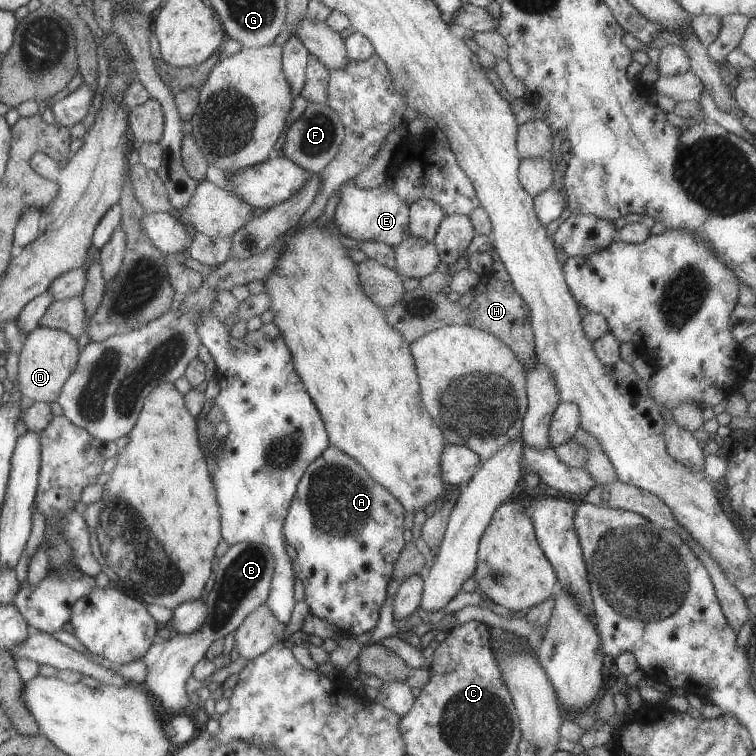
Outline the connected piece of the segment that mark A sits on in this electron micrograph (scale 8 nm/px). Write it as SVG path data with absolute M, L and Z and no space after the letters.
M326 448L321 456L310 462L286 516L283 532L286 541L298 553L293 570L306 589L305 603L321 620L337 625L342 634L354 637L375 628L379 611L387 599L388 583L393 578L394 564L404 546L404 521L407 513L400 502L366 473L356 460L338 448Z

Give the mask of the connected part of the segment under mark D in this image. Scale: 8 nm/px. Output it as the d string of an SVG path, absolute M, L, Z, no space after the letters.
M38 326L27 334L26 342L19 353L20 363L18 372L19 393L31 401L54 403L60 395L66 380L76 369L80 357L78 342L74 336L59 329Z

